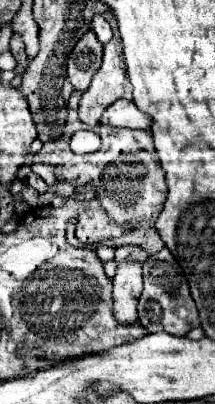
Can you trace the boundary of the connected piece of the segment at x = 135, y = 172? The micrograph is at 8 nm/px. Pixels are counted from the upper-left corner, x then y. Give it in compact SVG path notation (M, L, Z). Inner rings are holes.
M74 91L68 101L68 119L66 119L66 127L64 127L62 139L60 139L60 145L44 145L34 155L34 163L56 165L58 179L72 181L74 187L84 185L84 183L92 183L96 187L96 197L98 197L100 205L108 211L108 215L116 223L122 225L124 221L132 221L138 225L138 227L134 227L132 233L126 233L120 239L112 239L108 245L118 247L124 243L132 243L132 245L144 247L150 255L154 255L156 251L160 251L160 241L162 241L156 231L156 219L164 207L164 201L166 201L166 183L164 183L164 171L162 171L160 163L156 161L152 133L146 131L146 147L144 147L136 139L132 129L112 127L112 125L96 125L96 127L92 127L92 131L98 133L102 139L100 150L82 156L72 153L68 147L68 141L70 141L72 133L78 131L82 125L78 121L80 95L82 95L80 91ZM114 177L122 177L122 185L110 183L110 179L114 179Z

